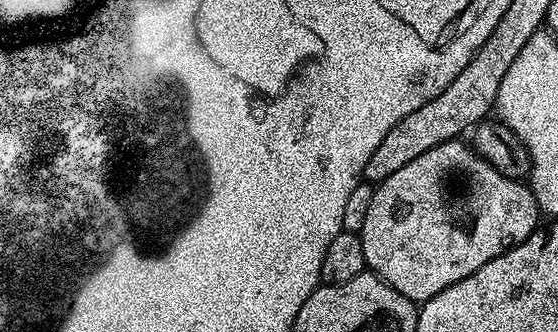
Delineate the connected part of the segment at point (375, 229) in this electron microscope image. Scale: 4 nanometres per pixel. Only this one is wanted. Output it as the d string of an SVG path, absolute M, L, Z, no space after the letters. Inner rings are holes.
M456 138L443 145L435 145L435 149L427 149L427 153L415 157L415 161L407 161L407 165L403 165L403 169L391 173L391 177L387 177L381 183L376 184L373 187L370 209L367 210L366 220L363 221L363 227L360 231L366 268L372 274L380 277L384 283L391 285L391 289L403 293L403 297L412 299L417 305L426 303L431 297L435 297L435 293L443 293L443 289L447 289L447 285L455 285L455 281L463 281L463 277L471 277L471 273L475 273L475 269L479 269L479 265L487 265L487 261L491 261L507 249L527 241L527 237L531 237L531 233L538 230L539 227L539 223L537 223L539 208L533 192L529 190L528 186L520 179L512 179L499 173L482 155L478 155L468 142L461 142L465 141Z

